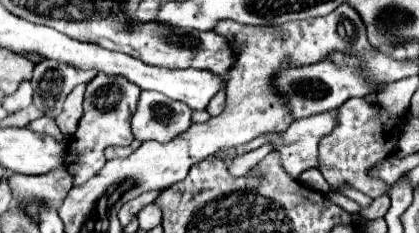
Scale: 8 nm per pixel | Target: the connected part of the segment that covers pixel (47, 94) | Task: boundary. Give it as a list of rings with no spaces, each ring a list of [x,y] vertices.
[[[40,62],[34,68],[32,88],[34,104],[44,108],[46,116],[58,116],[62,104],[74,86],[90,82],[98,72],[96,70],[78,70],[76,66],[66,66],[64,62]]]

